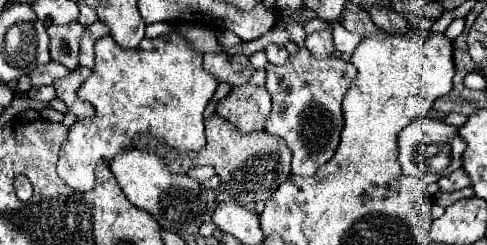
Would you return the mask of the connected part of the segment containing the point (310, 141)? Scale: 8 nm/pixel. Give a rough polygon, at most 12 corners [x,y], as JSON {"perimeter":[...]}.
{"perimeter":[[303,49],[267,63],[265,131],[307,177],[337,151],[341,99],[357,69]]}

